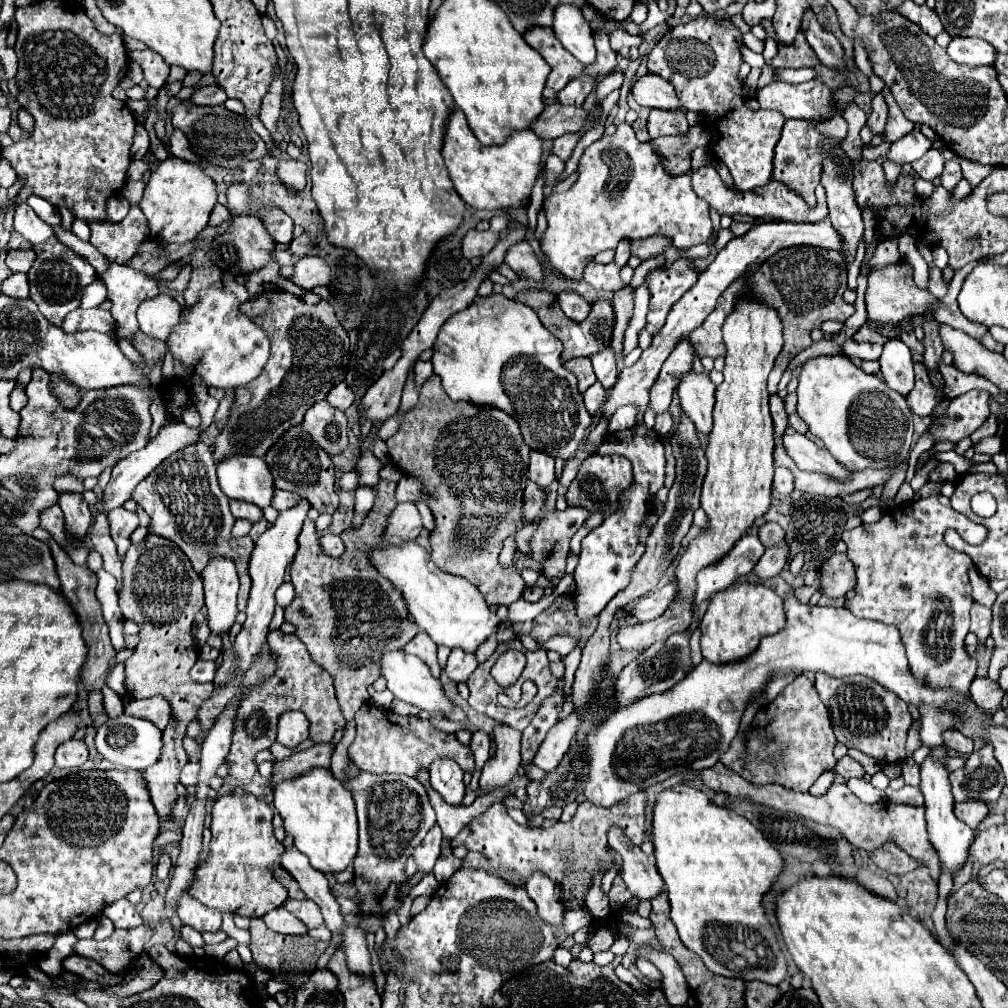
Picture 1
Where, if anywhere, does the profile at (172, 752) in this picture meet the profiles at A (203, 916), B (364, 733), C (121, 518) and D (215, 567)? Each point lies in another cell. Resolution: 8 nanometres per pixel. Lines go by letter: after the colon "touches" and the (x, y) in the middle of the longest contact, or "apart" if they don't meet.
A: apart
B: apart
C: touches (126, 551)
D: touches (203, 588)

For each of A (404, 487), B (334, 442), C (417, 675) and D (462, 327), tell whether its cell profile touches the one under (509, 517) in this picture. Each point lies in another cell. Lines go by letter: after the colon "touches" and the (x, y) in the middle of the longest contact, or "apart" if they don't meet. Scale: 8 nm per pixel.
A: touches (416, 479)
B: apart
C: apart
D: touches (493, 408)

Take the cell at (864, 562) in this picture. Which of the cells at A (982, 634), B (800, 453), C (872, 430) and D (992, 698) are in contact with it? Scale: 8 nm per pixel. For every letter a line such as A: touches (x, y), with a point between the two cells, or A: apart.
A: touches (970, 616)
B: apart
C: apart
D: touches (970, 684)

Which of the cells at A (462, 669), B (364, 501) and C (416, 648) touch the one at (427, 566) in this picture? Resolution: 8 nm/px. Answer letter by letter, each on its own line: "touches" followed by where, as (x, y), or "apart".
A: touches (463, 650)
B: apart
C: touches (429, 636)

